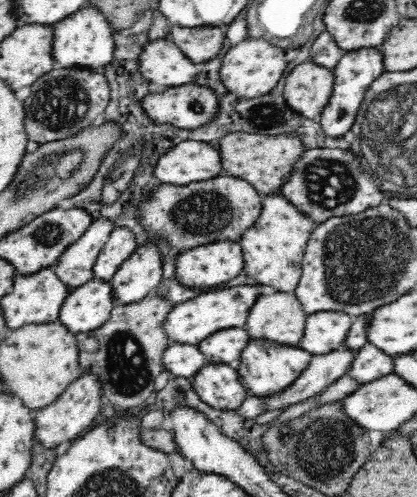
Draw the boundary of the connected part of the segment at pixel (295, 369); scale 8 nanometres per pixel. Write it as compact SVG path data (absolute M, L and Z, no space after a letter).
M252 340L247 346L242 358L238 373L249 394L260 397L272 397L277 393L284 393L290 389L300 374L308 368L313 354L300 347L288 346L270 340Z

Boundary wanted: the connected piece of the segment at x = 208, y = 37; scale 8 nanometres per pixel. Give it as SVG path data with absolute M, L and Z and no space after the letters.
M171 25L171 40L192 62L203 63L223 55L227 42L219 27Z

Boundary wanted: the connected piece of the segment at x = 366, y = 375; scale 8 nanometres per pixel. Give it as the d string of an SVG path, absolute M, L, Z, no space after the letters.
M368 342L357 350L350 367L352 370L348 375L360 380L362 384L368 384L394 372L394 357Z

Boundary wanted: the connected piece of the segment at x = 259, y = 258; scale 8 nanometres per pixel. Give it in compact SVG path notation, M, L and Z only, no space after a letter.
M266 196L258 222L246 230L239 240L244 251L244 272L253 283L271 291L294 293L303 276L302 260L308 248L306 244L318 225L284 196Z

